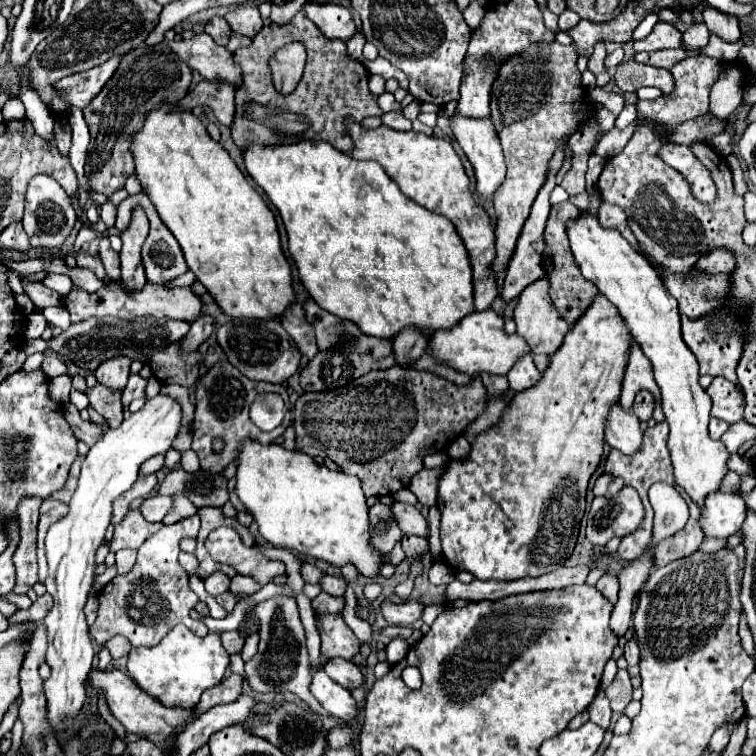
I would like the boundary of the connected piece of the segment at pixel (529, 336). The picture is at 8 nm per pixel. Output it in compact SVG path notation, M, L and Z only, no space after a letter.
M541 277L541 279L537 279L535 283L531 283L531 285L527 285L527 287L523 289L523 293L521 293L519 299L517 299L513 319L515 319L515 323L517 323L517 335L521 335L521 337L527 341L527 345L531 347L531 353L553 355L553 353L561 347L567 331L571 329L571 327L561 319L561 315L557 313L553 301L551 301L551 297L549 297L549 279L547 279L547 277Z

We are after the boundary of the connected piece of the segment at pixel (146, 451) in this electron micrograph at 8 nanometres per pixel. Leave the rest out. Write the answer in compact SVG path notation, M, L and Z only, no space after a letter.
M159 395L147 399L141 411L131 413L117 429L107 429L101 441L97 441L81 469L79 487L69 501L69 513L49 527L45 537L45 551L49 563L49 575L45 581L47 593L53 595L55 605L43 619L47 625L47 663L51 665L51 677L43 683L47 695L47 717L55 731L69 729L73 717L85 703L85 683L93 663L93 645L89 639L89 627L85 623L83 605L95 577L95 551L105 537L111 523L111 501L125 493L137 479L139 465L153 455L167 453L181 427L181 405L173 397Z

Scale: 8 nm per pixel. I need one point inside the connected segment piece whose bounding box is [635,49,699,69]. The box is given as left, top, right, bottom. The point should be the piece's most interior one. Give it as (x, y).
(666, 59)

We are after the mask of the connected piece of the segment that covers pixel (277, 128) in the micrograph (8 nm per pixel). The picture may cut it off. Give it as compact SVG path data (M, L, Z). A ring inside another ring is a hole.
M299 11L289 23L285 25L267 25L263 27L255 37L253 43L249 47L241 47L233 53L235 63L241 67L243 75L241 75L241 85L235 87L235 119L231 125L231 137L235 141L237 147L245 149L249 143L263 143L263 145L279 145L279 143L297 143L297 141L305 141L305 139L319 139L319 141L327 141L331 143L335 149L349 153L353 149L353 141L347 137L345 131L345 119L351 117L355 121L363 121L365 117L381 117L383 111L377 105L377 95L373 95L369 91L369 77L371 73L367 71L367 67L361 63L363 55L361 49L365 45L365 35L363 31L357 31L347 43L345 41L337 41L337 39L327 39L317 27L315 23L311 23L307 19L307 15L303 15L303 11ZM299 41L305 45L307 49L307 63L305 63L305 73L299 81L299 85L295 87L293 93L283 95L275 89L273 79L271 79L271 71L269 71L269 59L275 51L279 51L283 45Z

